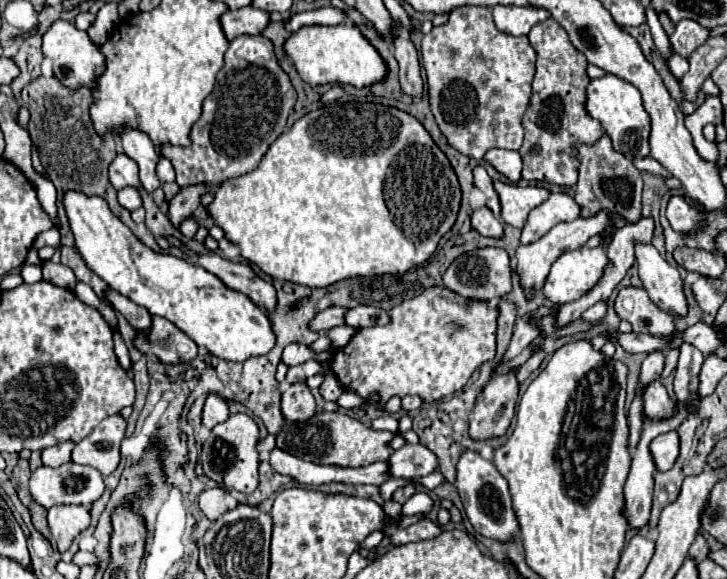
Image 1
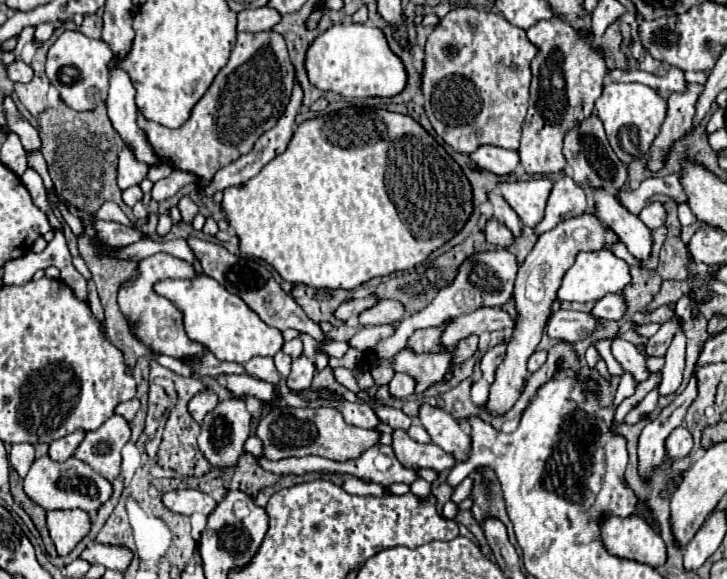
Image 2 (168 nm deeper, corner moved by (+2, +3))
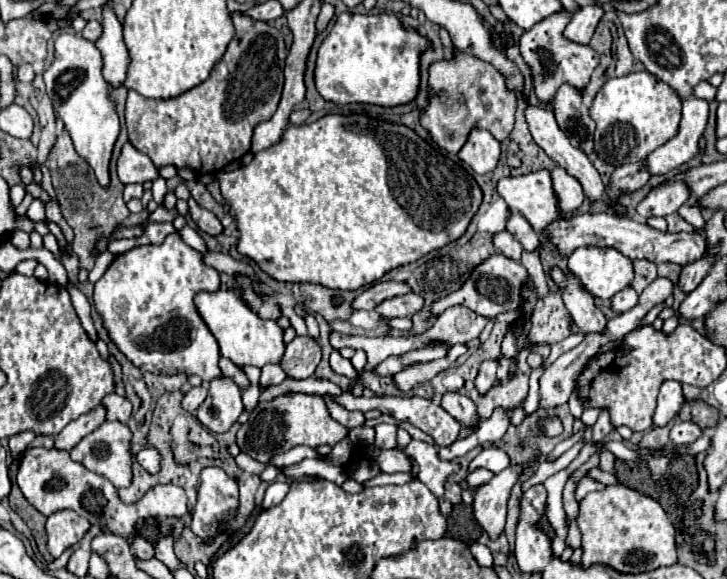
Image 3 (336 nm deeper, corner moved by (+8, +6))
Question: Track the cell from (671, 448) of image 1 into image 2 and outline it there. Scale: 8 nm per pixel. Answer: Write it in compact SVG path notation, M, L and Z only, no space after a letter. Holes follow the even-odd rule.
M676 427L666 439L666 453L670 459L682 459L692 451L692 435L686 427Z

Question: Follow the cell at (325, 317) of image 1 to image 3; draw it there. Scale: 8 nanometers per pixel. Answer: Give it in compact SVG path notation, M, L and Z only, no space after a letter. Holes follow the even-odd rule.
M376 282L370 288L366 288L356 300L354 300L354 310L374 310L380 302L394 298L394 296L402 296L412 292L412 288L406 282Z

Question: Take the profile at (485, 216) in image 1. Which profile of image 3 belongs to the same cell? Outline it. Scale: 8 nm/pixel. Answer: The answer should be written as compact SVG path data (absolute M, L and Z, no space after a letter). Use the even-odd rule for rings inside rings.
M502 230L502 232L498 232L498 234L494 234L494 246L496 246L496 250L500 252L500 254L504 254L504 256L508 256L508 258L512 258L512 260L520 260L520 256L522 256L522 244L508 232L508 230Z

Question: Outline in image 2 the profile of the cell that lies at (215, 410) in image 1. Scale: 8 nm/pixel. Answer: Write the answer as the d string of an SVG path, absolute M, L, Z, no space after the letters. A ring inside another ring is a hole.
M202 391L202 393L198 393L198 395L192 397L192 401L190 401L190 405L188 405L188 411L190 411L190 415L192 415L192 419L194 419L196 423L202 423L204 417L206 417L206 413L214 411L214 405L218 405L216 393L212 393L212 391Z

